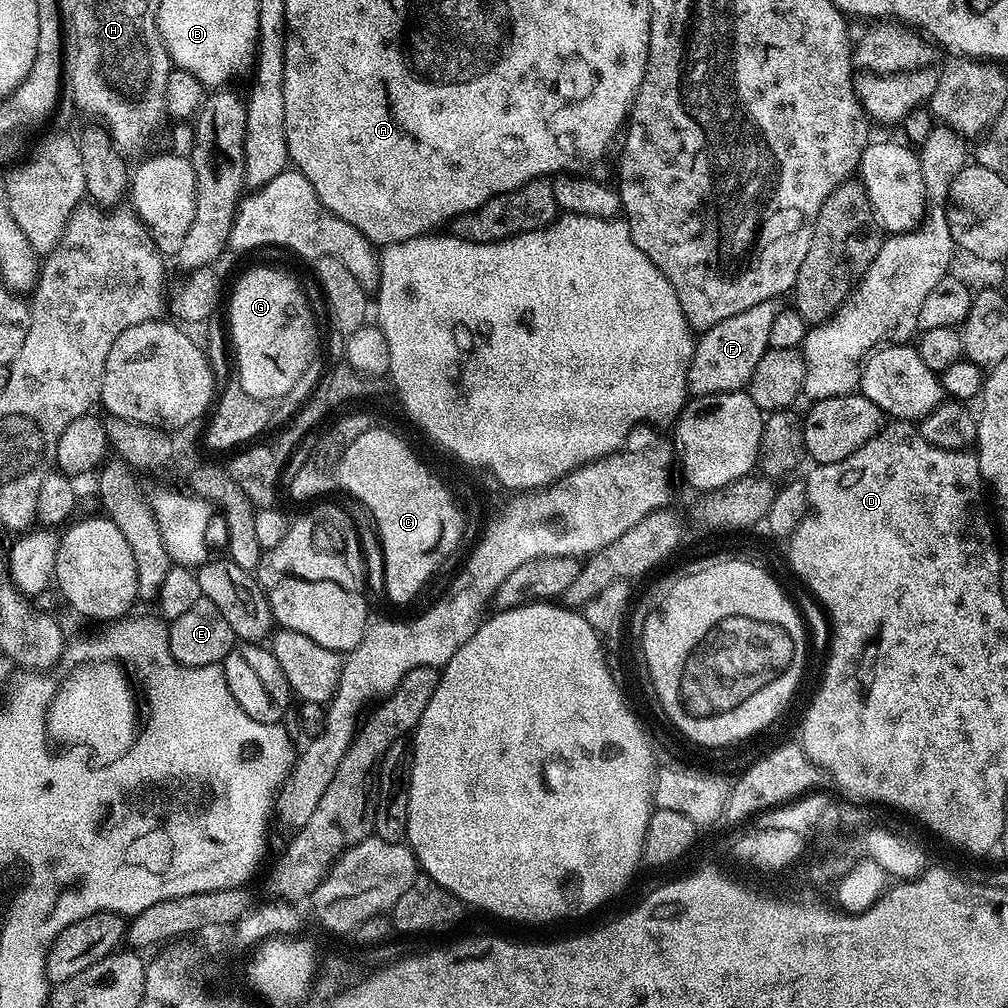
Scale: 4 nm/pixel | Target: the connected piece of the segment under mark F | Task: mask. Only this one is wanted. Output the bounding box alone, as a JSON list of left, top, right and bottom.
[688,300,781,397]

